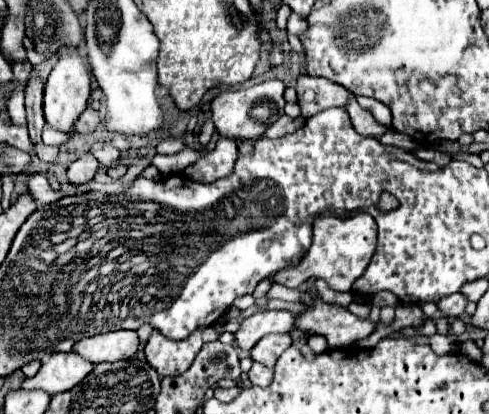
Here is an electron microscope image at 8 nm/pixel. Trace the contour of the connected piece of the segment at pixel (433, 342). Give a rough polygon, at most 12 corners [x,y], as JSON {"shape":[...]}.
{"shape":[[435,333],[429,345],[437,355],[455,353],[457,347],[449,335]]}

